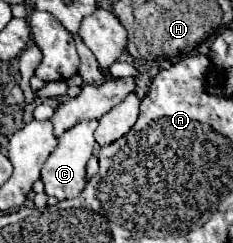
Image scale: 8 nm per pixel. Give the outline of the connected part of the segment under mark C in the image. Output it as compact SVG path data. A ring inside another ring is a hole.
M81 121L81 123L77 123L75 127L71 127L69 131L65 131L59 137L59 145L45 159L43 169L41 169L41 177L39 177L45 185L45 195L47 197L73 199L83 191L83 187L87 183L85 167L87 167L89 157L93 155L93 145L95 145L95 139L93 139L95 129L97 129L97 121Z

